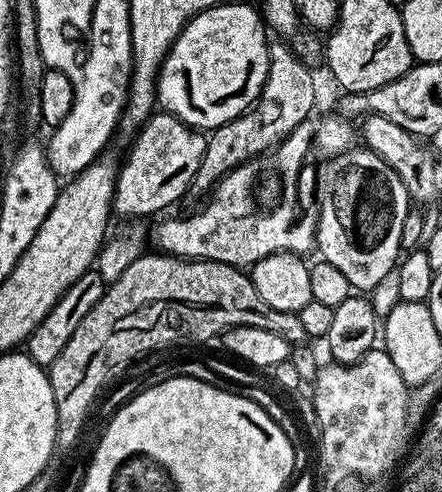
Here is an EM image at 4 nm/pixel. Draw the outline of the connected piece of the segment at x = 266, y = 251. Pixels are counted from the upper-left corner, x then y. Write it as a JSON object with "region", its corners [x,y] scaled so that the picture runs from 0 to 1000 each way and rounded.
{"region":[[[609,309],[590,311],[586,319],[568,319],[552,335],[541,335],[534,343],[518,343],[495,368],[489,370],[477,386],[471,411],[455,421],[446,433],[434,433],[428,441],[380,441],[353,467],[344,474],[344,490],[355,508],[367,514],[382,516],[391,522],[421,522],[446,530],[491,530],[493,535],[511,535],[536,543],[568,543],[579,537],[584,526],[593,526],[613,514],[665,514],[672,518],[695,516],[695,506],[701,490],[688,482],[679,482],[679,392],[670,382],[676,380],[681,362],[670,348],[670,335],[679,335],[679,319],[670,319],[670,327],[624,327],[624,319]]]}

